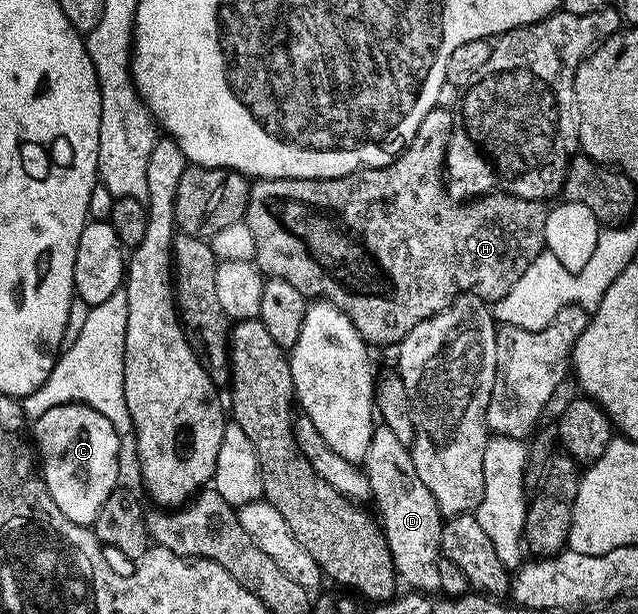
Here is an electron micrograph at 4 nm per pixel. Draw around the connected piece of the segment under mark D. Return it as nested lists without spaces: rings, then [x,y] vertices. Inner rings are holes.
[[[384,426],[375,427],[372,442],[366,451],[364,471],[370,480],[370,495],[378,503],[382,533],[386,535],[388,550],[394,559],[395,573],[407,589],[437,593],[440,589],[439,559],[442,556],[442,525],[444,517],[438,511],[436,498],[420,482],[416,466],[410,457],[407,444],[400,442],[392,430]]]

